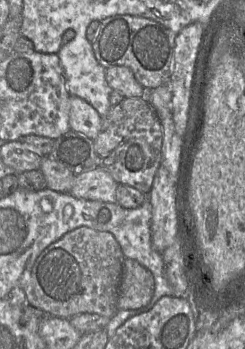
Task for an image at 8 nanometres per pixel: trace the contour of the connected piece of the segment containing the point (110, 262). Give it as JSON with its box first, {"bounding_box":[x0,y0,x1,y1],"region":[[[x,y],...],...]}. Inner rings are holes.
{"bounding_box":[24,227,125,319],"region":[[[78,227],[49,245],[36,259],[29,282],[24,288],[27,303],[43,311],[47,317],[70,319],[82,313],[112,318],[118,309],[118,288],[125,257],[115,237],[106,231]]]}

